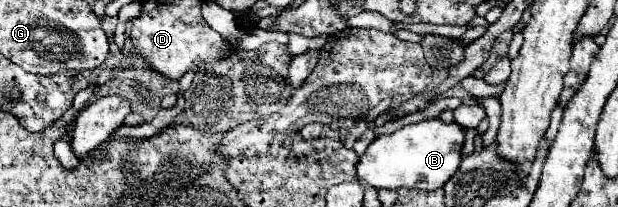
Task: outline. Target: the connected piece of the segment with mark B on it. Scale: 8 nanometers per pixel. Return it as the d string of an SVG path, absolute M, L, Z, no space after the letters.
M427 119L405 125L391 135L379 135L371 141L367 151L357 163L357 179L375 189L401 189L415 187L433 191L443 187L461 163L465 131L459 123L443 123L441 119Z

